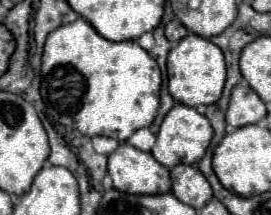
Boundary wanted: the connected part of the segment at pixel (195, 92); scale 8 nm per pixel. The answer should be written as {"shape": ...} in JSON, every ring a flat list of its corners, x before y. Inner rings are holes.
{"shape":[[188,33,176,47,170,49,166,69,168,69,168,91,178,103,198,107,212,105,220,99,226,81,226,65,222,51,212,41]]}

